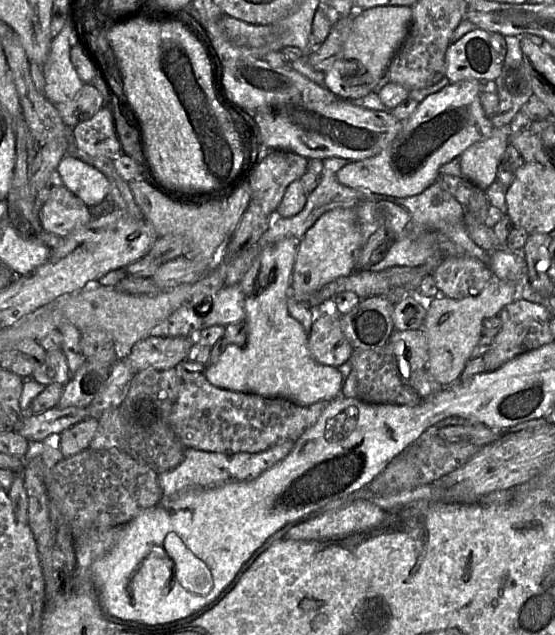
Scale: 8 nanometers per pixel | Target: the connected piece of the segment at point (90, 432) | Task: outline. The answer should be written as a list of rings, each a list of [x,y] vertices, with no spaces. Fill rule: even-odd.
[[[84,418],[64,430],[59,436],[59,446],[63,456],[70,457],[89,448],[97,428],[97,419]]]

